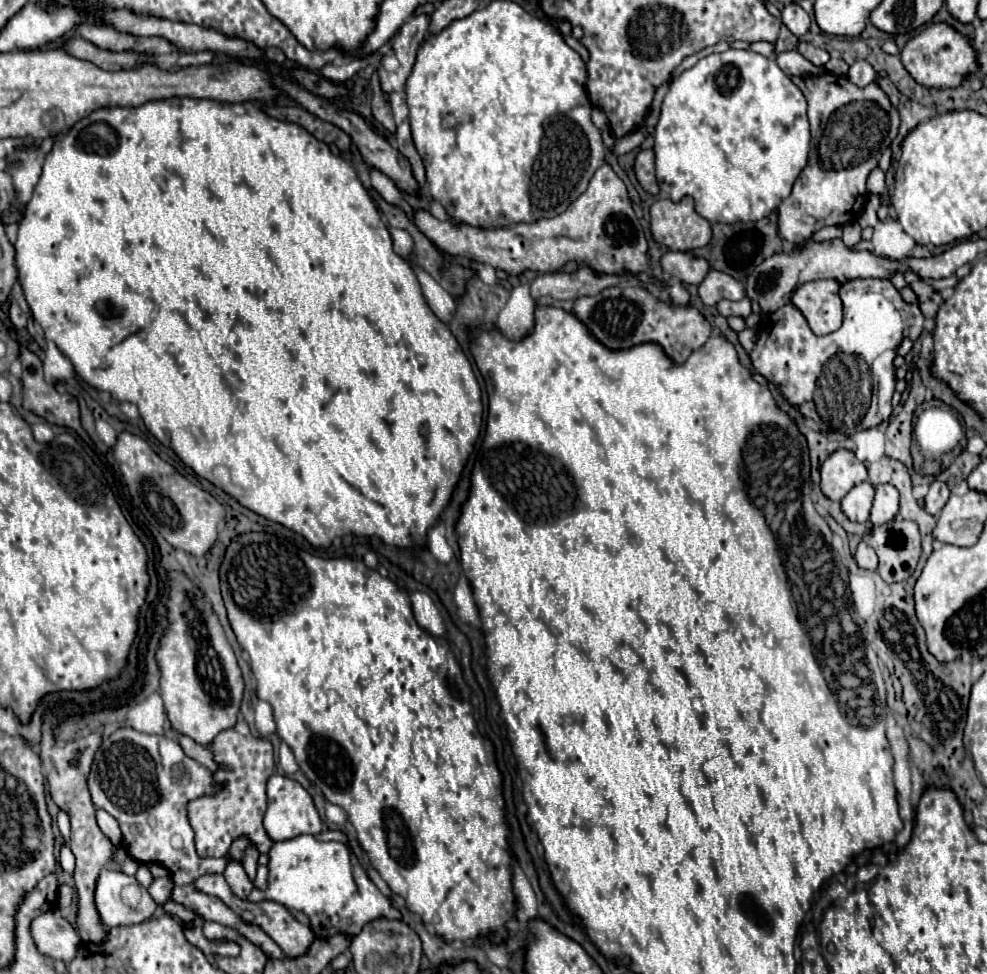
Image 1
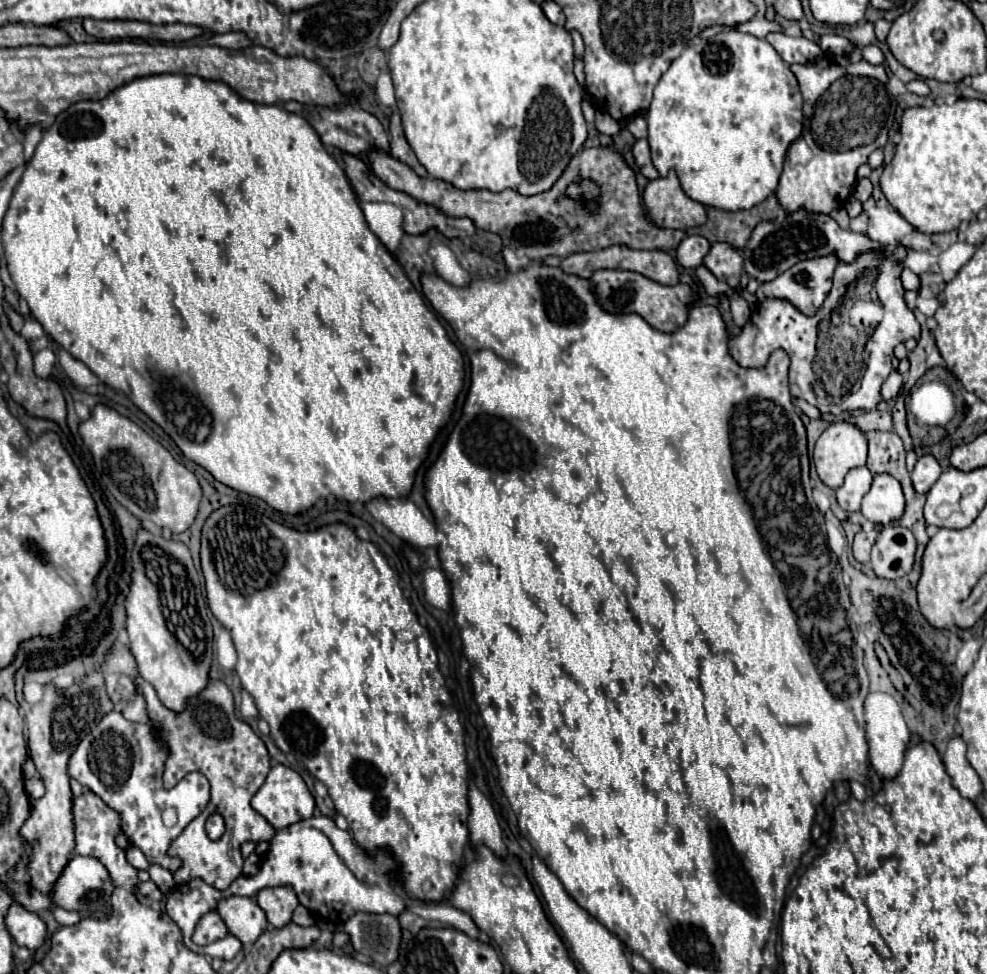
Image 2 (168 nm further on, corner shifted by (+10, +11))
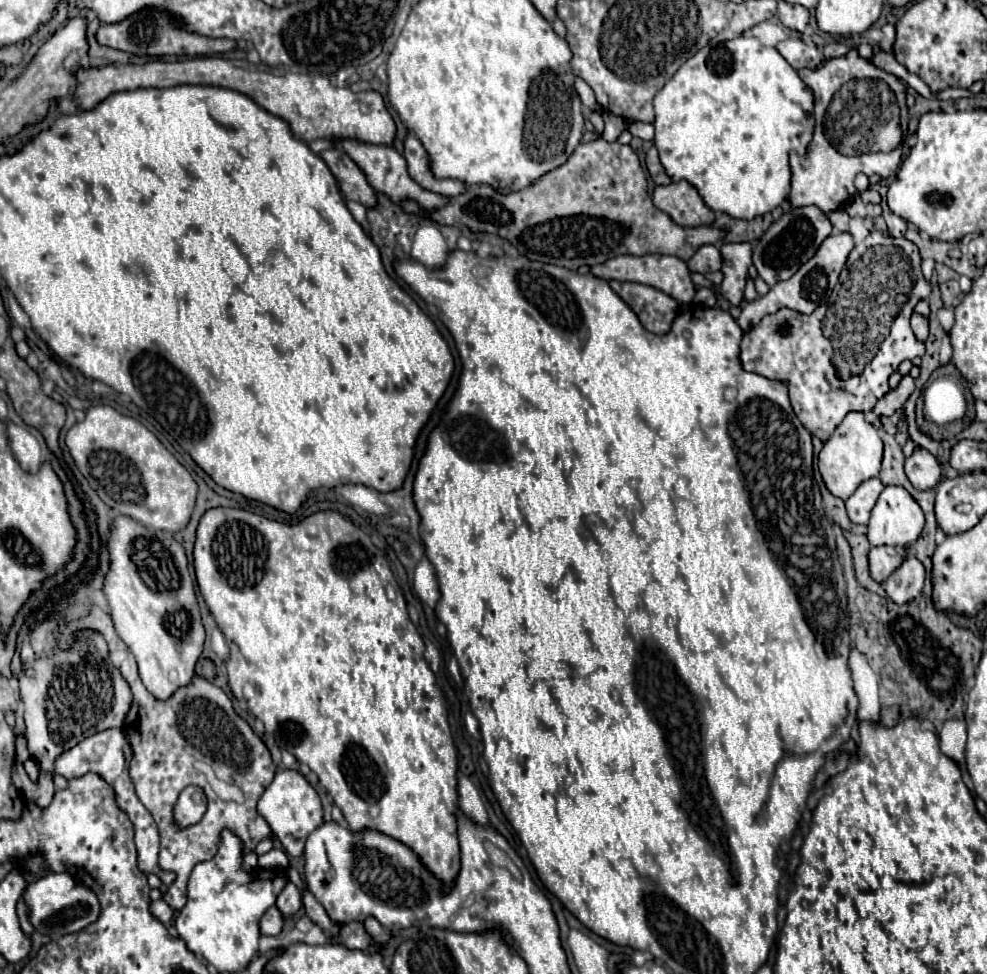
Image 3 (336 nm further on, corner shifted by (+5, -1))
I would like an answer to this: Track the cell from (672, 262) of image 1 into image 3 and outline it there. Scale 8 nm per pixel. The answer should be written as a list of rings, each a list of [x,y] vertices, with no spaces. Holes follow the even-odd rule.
[[[703,245],[695,251],[695,255],[687,261],[691,273],[709,273],[721,269],[721,255],[715,245]]]

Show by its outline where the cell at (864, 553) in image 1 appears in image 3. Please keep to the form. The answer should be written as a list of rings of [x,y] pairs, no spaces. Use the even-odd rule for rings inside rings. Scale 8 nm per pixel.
[[[871,547],[869,551],[869,573],[875,581],[883,583],[891,571],[895,571],[899,567],[899,561],[903,557],[897,553],[895,547]]]

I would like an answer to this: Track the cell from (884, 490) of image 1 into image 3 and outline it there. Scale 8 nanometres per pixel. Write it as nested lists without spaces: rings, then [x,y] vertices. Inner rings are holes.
[[[887,485],[871,511],[867,537],[871,545],[907,547],[921,535],[923,525],[925,517],[915,499],[903,487]]]

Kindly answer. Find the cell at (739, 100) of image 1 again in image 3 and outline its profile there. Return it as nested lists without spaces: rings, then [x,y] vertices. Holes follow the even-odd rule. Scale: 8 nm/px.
[[[741,35],[737,39],[731,41],[723,41],[717,45],[707,45],[703,47],[695,57],[687,59],[677,73],[665,83],[665,87],[655,95],[655,147],[659,151],[659,159],[661,165],[665,167],[665,173],[671,177],[671,181],[689,181],[699,195],[703,197],[705,205],[711,211],[721,211],[727,213],[735,219],[753,219],[757,215],[765,215],[769,211],[773,211],[783,199],[787,199],[789,195],[789,181],[791,181],[791,171],[789,171],[789,153],[797,151],[797,153],[805,153],[807,145],[813,137],[813,97],[811,93],[805,89],[803,81],[799,79],[797,71],[781,57],[781,53],[775,47],[765,47],[759,43],[759,39],[751,37],[751,35]]]

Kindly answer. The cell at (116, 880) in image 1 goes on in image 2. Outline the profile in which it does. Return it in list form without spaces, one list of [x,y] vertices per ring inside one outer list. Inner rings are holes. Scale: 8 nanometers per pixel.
[[[74,855],[70,859],[70,865],[66,865],[66,869],[62,871],[62,877],[58,877],[58,881],[54,883],[54,889],[50,891],[50,901],[54,907],[62,907],[66,911],[100,911],[110,895],[112,895],[112,881],[108,877],[106,867],[94,859],[94,857],[82,857],[82,855]]]

